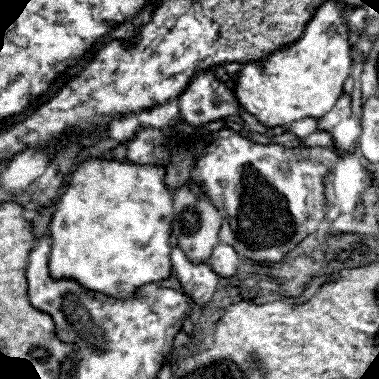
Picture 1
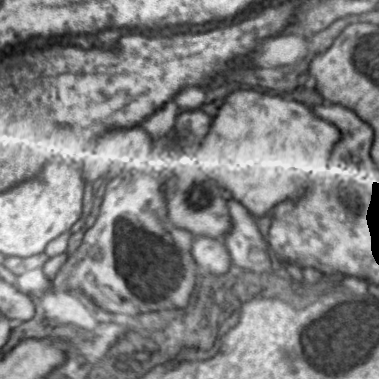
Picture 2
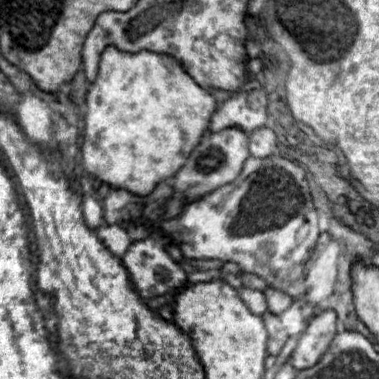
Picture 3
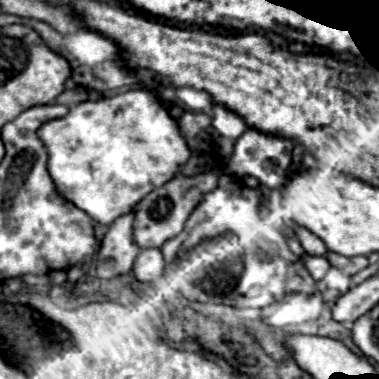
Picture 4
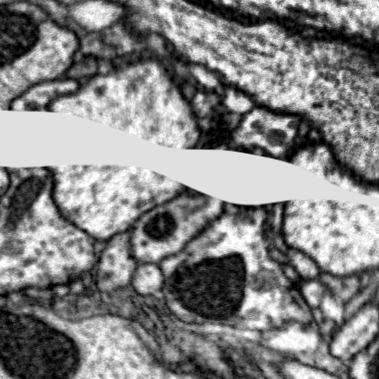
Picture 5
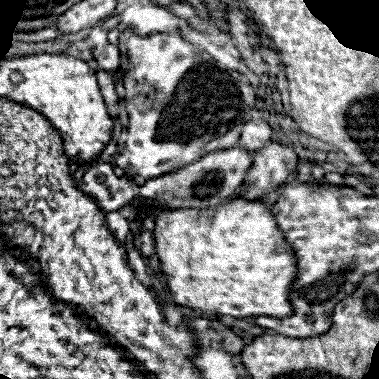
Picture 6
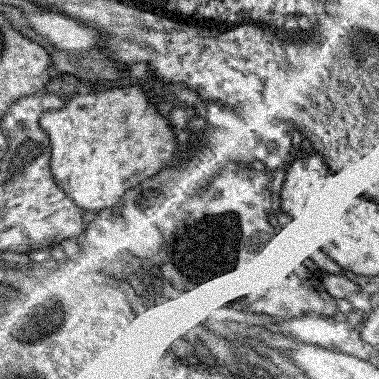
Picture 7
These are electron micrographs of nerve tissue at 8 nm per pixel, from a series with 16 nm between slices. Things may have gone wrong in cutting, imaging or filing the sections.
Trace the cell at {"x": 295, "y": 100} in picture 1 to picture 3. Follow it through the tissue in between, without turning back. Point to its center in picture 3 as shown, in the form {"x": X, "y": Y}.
{"x": 231, "y": 345}

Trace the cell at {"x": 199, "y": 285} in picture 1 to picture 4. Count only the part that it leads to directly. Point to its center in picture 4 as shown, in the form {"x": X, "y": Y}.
{"x": 118, "y": 253}

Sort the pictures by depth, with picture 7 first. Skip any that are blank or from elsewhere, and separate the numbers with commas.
7, 6, 5, 4, 3, 2, 1

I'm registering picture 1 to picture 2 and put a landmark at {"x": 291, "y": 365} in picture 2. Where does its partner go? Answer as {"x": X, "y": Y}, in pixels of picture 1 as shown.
{"x": 260, "y": 369}

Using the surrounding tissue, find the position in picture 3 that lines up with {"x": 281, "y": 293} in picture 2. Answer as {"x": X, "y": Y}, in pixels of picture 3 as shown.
{"x": 280, "y": 80}

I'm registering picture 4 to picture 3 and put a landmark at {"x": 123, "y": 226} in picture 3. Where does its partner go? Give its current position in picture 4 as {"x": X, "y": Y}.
{"x": 217, "y": 133}

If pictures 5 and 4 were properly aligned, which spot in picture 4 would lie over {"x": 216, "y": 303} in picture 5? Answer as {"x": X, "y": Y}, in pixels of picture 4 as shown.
{"x": 219, "y": 278}

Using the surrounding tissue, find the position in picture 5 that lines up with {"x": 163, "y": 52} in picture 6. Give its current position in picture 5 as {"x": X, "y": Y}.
{"x": 266, "y": 314}

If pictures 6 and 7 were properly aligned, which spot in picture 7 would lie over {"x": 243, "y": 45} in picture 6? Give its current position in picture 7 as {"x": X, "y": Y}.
{"x": 207, "y": 337}

